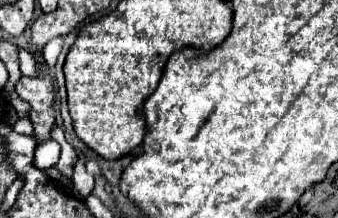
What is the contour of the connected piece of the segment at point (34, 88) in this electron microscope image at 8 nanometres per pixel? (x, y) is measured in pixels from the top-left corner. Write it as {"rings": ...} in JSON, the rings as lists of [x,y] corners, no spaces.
{"rings":[[[40,72],[38,78],[20,78],[16,84],[16,92],[20,94],[22,100],[26,100],[32,106],[30,120],[34,122],[36,142],[48,140],[52,124],[54,124],[52,78],[44,72]]]}

